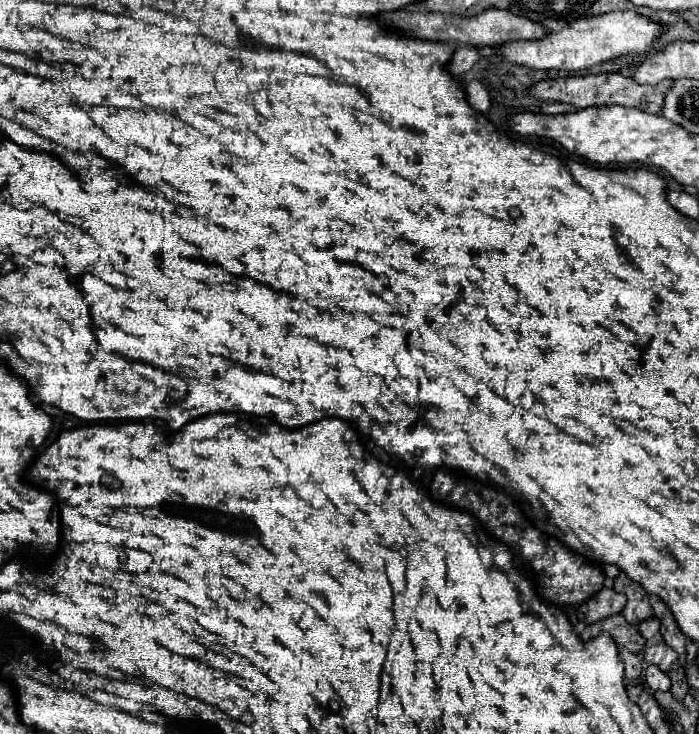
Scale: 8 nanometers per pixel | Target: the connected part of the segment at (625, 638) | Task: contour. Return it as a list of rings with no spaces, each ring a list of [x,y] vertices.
[[[620,613],[614,617],[608,617],[606,621],[598,621],[594,625],[588,625],[582,631],[580,639],[590,641],[590,639],[598,637],[600,633],[610,633],[612,639],[616,641],[616,645],[626,647],[630,653],[640,653],[644,649],[644,637],[636,631],[636,627],[626,623],[626,619]]]

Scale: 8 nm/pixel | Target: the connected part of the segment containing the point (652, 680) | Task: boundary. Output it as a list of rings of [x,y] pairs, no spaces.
[[[650,665],[650,667],[644,671],[644,681],[646,681],[646,685],[648,685],[648,689],[650,689],[652,693],[656,693],[656,691],[668,691],[668,689],[670,689],[670,679],[668,679],[668,675],[666,675],[664,671],[660,671],[658,667],[654,667],[654,665]]]

